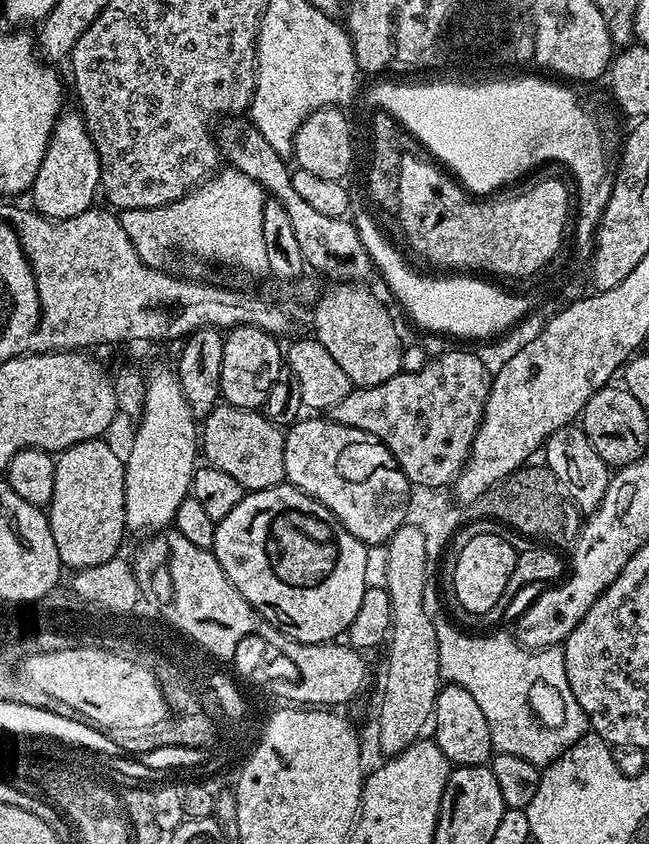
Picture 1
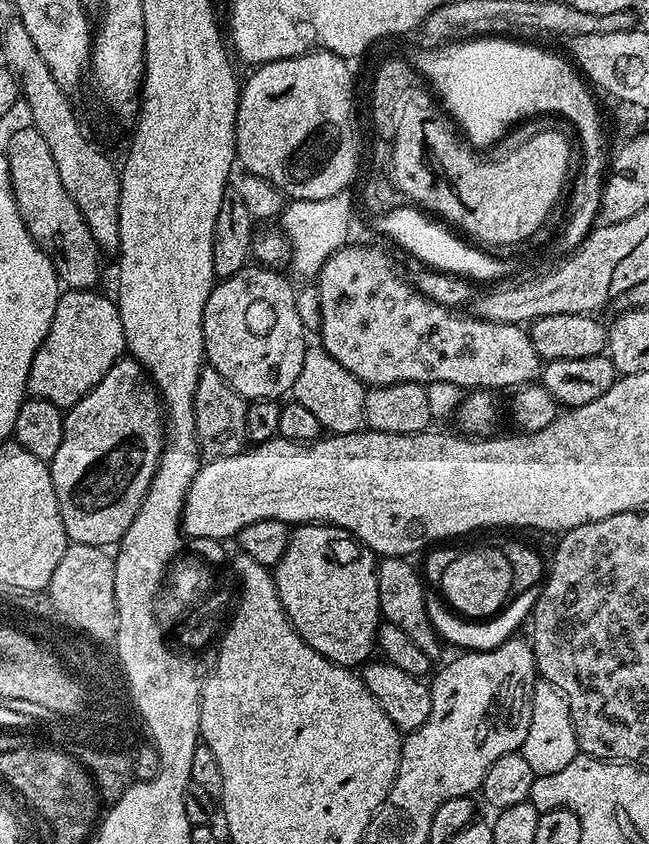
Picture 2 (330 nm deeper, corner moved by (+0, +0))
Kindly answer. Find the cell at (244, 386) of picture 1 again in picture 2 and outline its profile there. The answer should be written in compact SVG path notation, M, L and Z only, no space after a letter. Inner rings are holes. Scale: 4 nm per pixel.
M249 266L243 268L241 272L236 272L233 276L225 276L213 287L210 298L204 307L204 354L207 363L230 385L238 395L244 397L245 401L254 400L274 400L279 401L280 396L287 397L292 391L294 382L298 378L298 370L302 370L302 358L306 341L304 341L304 320L300 317L300 312L296 309L296 292L292 289L292 284L284 276L279 276L279 271L268 266Z

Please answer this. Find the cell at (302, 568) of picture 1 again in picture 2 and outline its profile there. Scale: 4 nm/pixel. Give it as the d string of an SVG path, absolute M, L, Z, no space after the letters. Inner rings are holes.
M318 523L293 527L288 546L274 566L278 598L282 602L288 621L296 627L296 633L315 652L344 668L355 669L363 665L376 648L376 630L382 623L376 581L377 567L378 560L372 549L365 548L345 528Z

